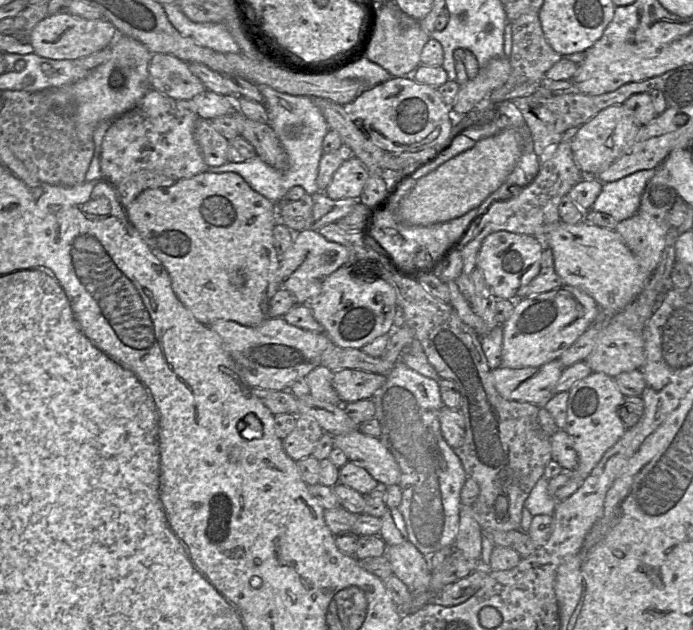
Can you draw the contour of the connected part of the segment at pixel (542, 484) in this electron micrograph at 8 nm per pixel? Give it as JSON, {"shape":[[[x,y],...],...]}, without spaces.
{"shape":[[[541,477],[529,496],[525,500],[522,509],[521,530],[527,532],[530,528],[532,519],[536,515],[554,515],[557,501],[548,493],[549,480]]]}

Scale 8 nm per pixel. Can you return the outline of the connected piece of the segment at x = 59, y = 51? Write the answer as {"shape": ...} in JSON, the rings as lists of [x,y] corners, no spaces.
{"shape":[[[55,14],[45,17],[33,28],[30,44],[40,57],[54,60],[78,60],[95,54],[118,37],[114,25],[105,19],[88,20],[71,14]]]}

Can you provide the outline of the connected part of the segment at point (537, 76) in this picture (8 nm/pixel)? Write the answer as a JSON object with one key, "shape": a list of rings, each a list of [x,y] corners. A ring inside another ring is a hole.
{"shape":[[[538,13],[519,16],[511,21],[511,28],[512,48],[508,57],[511,71],[507,81],[491,92],[489,100],[492,105],[533,94],[546,78],[547,71],[563,57],[548,44],[541,28]]]}

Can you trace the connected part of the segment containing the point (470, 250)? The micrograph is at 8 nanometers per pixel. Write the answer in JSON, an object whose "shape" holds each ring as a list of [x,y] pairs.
{"shape":[[[567,136],[560,141],[552,155],[547,155],[547,159],[540,163],[539,172],[529,185],[508,200],[492,203],[481,216],[474,238],[460,249],[463,260],[462,272],[471,275],[476,268],[477,256],[482,242],[491,233],[507,231],[542,239],[543,228],[554,226],[553,224],[560,221],[558,206],[562,197],[567,195],[581,179],[583,179],[583,172],[574,160],[570,140]]]}

